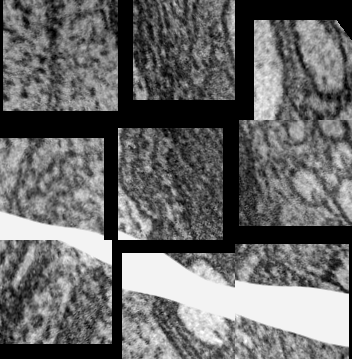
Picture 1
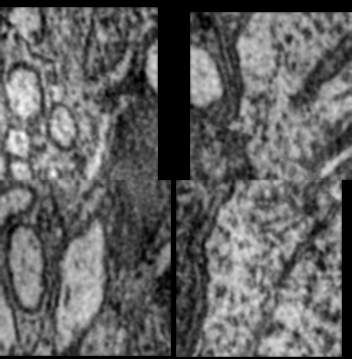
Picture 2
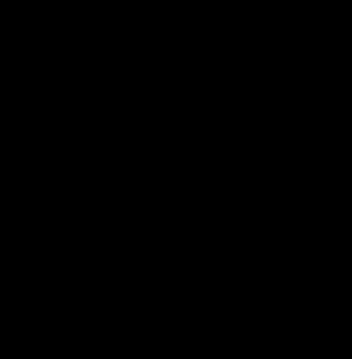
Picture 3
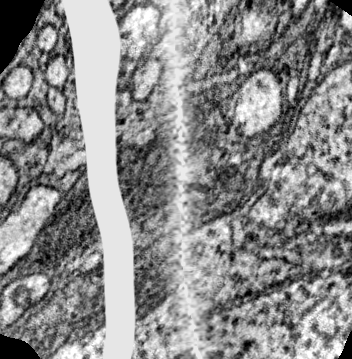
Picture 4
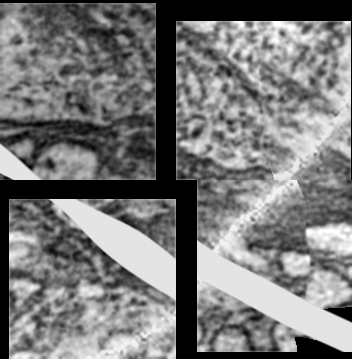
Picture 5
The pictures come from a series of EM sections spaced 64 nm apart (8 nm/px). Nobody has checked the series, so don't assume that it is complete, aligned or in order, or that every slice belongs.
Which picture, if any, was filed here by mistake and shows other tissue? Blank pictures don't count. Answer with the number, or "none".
none

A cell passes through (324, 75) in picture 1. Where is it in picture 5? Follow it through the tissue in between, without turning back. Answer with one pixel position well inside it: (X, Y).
(316, 288)

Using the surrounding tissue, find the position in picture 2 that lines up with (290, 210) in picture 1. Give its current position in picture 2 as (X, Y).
(88, 104)

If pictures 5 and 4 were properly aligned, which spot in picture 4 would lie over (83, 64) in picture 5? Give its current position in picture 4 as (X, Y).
(334, 180)

